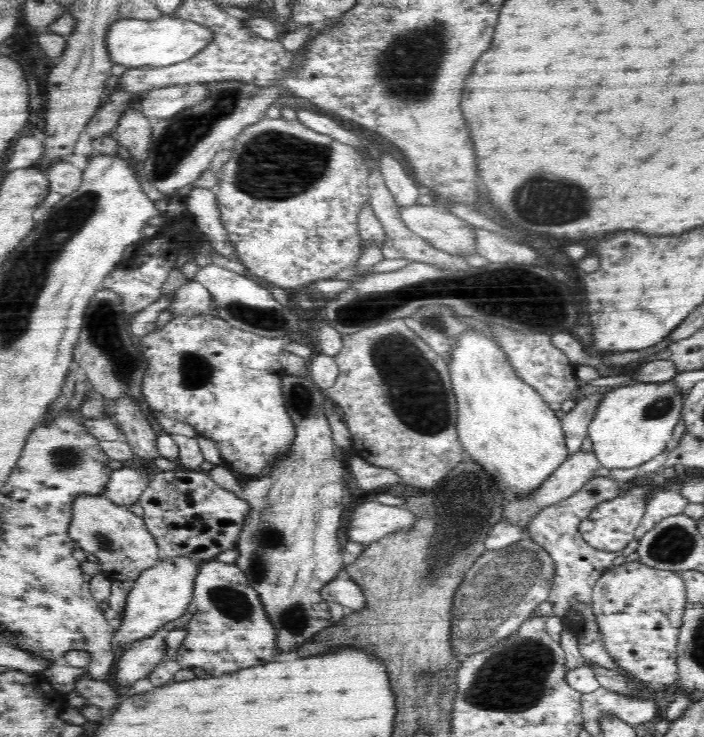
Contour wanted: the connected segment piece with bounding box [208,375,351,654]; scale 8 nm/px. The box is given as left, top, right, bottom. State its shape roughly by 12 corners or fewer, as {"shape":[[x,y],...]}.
{"shape":[[287,375],[296,430],[268,475],[235,482],[250,504],[235,545],[278,650],[344,618],[321,590],[344,575],[351,504],[328,398]]}

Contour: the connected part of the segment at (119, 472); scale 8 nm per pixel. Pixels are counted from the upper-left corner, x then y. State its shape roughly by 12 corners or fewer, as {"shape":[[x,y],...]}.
{"shape":[[123,466],[102,495],[116,505],[138,503],[150,474]]}

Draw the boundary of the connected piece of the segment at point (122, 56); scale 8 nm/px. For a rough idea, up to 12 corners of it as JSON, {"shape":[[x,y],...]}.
{"shape":[[164,14],[119,19],[106,34],[110,60],[170,67],[214,40],[202,24]]}

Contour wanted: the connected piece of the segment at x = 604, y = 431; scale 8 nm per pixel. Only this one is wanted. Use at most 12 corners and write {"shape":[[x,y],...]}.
{"shape":[[673,380],[608,389],[587,430],[600,466],[664,452],[684,402]]}

